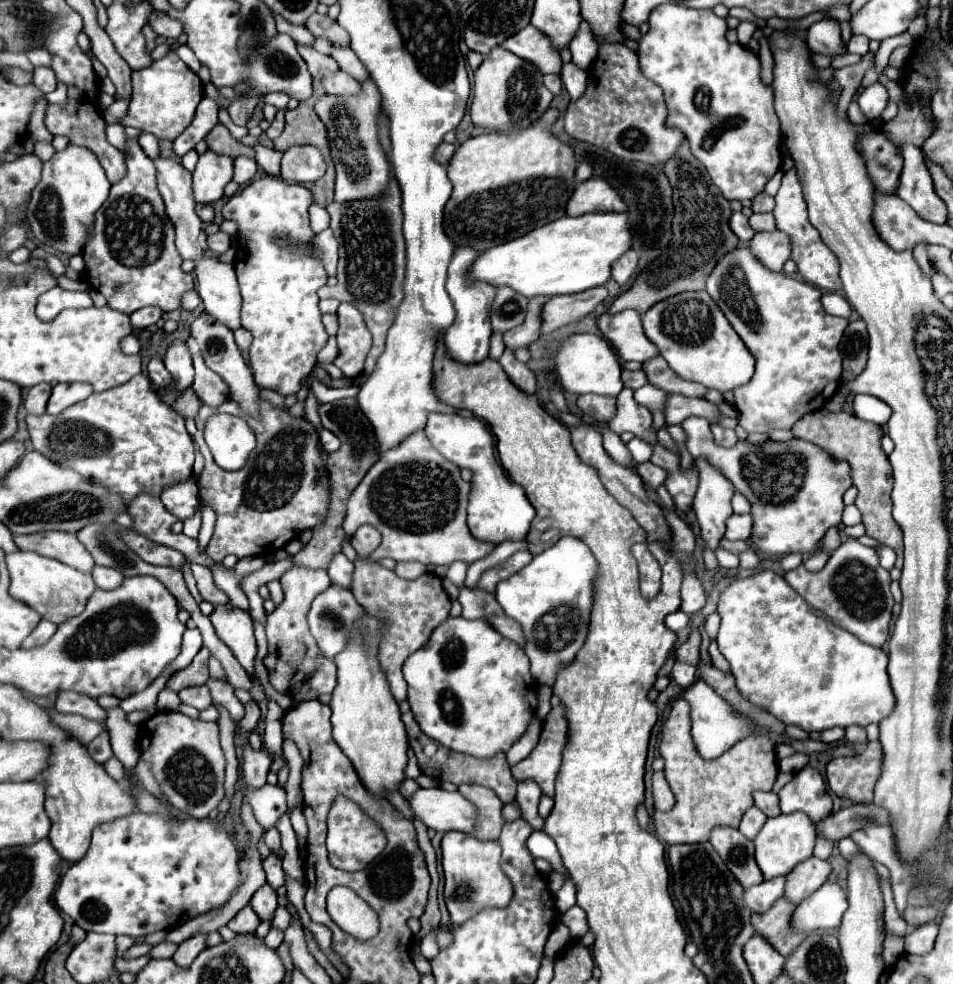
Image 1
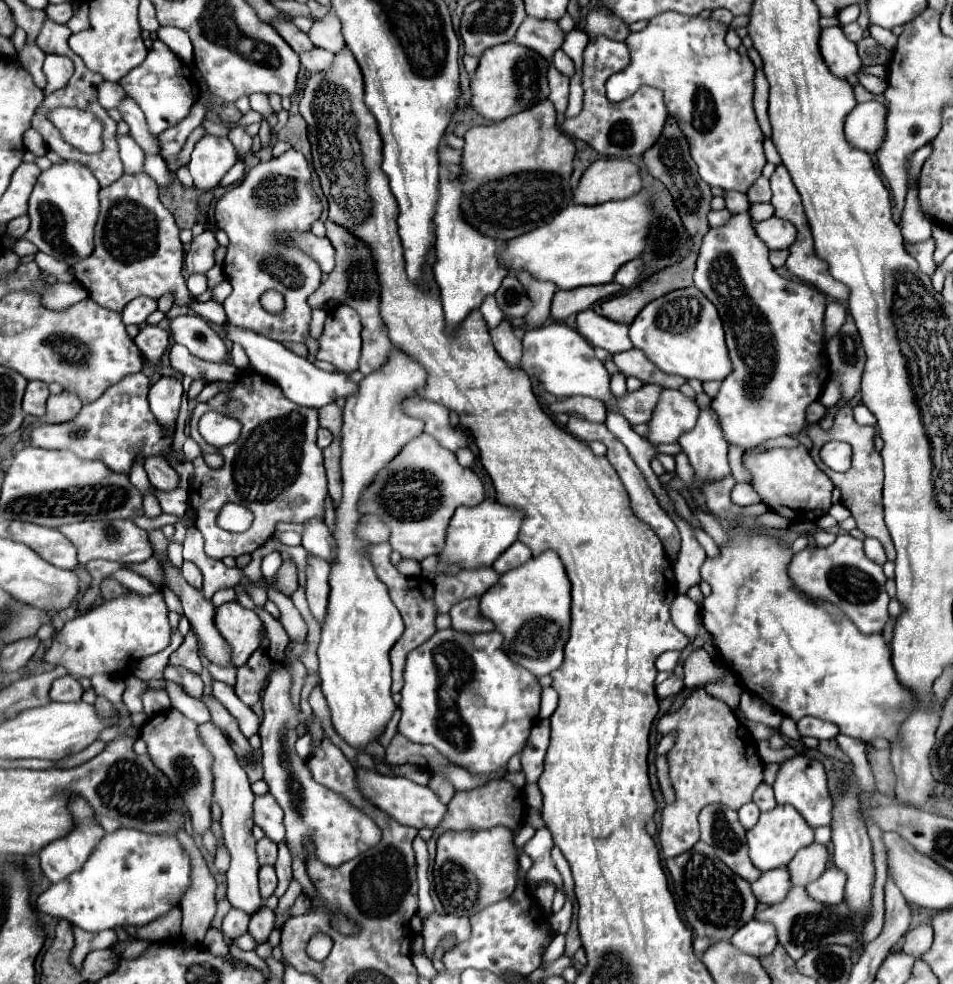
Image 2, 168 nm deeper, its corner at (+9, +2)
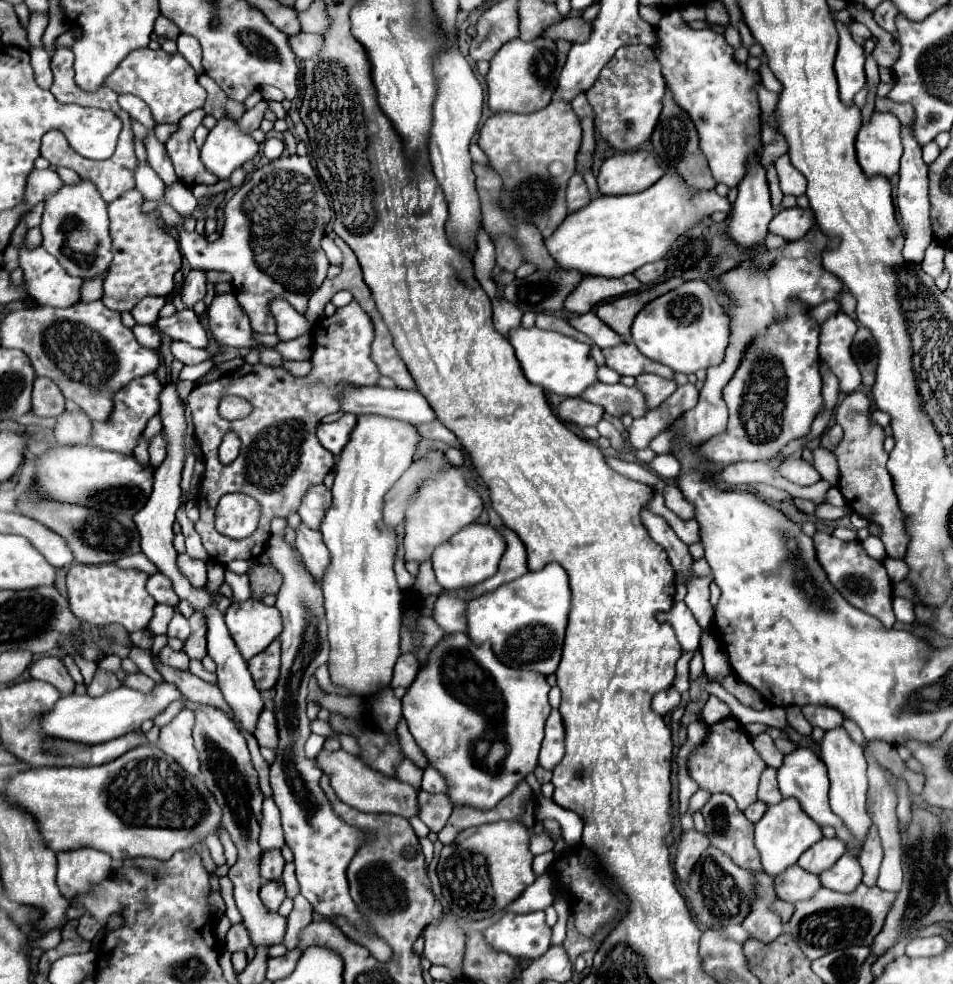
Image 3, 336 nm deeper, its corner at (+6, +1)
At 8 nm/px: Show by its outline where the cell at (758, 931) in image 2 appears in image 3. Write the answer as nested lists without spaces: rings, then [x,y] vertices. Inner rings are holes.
[[[764,870],[752,872],[752,876],[754,876],[756,898],[754,898],[750,914],[746,916],[742,926],[752,934],[752,938],[768,944],[768,942],[776,940],[784,930],[778,912],[772,910],[772,904],[778,900],[778,894],[774,890],[776,882]]]

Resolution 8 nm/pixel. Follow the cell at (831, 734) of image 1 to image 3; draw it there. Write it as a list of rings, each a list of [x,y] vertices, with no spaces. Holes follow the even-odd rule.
[[[810,704],[806,708],[802,708],[802,714],[808,718],[808,722],[812,726],[820,726],[824,730],[832,730],[832,728],[840,726],[844,720],[844,716],[836,708],[814,708]]]

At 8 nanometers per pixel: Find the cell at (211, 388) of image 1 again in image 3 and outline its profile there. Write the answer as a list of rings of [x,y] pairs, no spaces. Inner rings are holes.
[[[172,342],[172,354],[182,364],[198,364],[198,362],[204,362],[210,356],[208,350],[194,348],[194,346],[186,344],[186,342]]]

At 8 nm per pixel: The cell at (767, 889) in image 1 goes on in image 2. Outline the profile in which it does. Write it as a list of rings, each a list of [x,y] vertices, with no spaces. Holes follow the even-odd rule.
[[[785,867],[781,869],[775,869],[775,871],[765,871],[753,885],[753,895],[759,903],[765,903],[765,905],[773,905],[773,903],[779,903],[787,891],[791,887],[791,881],[789,881],[789,873]]]

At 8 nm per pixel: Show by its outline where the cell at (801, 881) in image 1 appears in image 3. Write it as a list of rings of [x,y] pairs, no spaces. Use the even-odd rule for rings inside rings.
[[[822,838],[820,842],[812,844],[798,860],[798,866],[802,866],[808,872],[822,874],[828,870],[842,854],[846,852],[846,844],[840,838]]]

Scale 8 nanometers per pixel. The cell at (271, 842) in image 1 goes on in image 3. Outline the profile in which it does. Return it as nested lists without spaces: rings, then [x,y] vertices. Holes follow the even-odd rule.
[[[270,850],[262,856],[260,860],[260,876],[268,882],[268,880],[280,880],[282,878],[282,870],[284,870],[286,860],[282,858],[282,854],[278,850]]]

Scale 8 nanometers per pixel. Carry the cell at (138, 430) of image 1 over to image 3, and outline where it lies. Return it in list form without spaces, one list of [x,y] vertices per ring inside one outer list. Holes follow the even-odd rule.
[[[148,374],[142,378],[132,380],[128,386],[124,386],[116,396],[114,396],[114,412],[108,422],[92,422],[94,434],[90,440],[90,446],[100,446],[112,452],[122,452],[122,454],[132,454],[138,436],[146,428],[146,422],[158,412],[158,392],[162,392],[162,384],[156,378],[156,374]]]

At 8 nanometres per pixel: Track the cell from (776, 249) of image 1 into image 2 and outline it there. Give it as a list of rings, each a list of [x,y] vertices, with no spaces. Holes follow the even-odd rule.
[[[777,217],[755,223],[755,233],[759,235],[759,239],[763,239],[767,249],[771,249],[771,251],[789,249],[791,243],[795,241],[795,235],[797,235],[793,223],[777,219]]]

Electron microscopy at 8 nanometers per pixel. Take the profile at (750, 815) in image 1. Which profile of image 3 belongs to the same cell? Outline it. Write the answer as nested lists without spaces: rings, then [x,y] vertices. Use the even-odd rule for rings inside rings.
[[[756,800],[754,804],[750,804],[750,808],[746,808],[746,810],[744,810],[744,814],[746,814],[746,818],[748,818],[750,822],[754,822],[754,824],[756,824],[756,822],[764,816],[766,808],[768,808],[766,804],[762,804],[760,800]]]

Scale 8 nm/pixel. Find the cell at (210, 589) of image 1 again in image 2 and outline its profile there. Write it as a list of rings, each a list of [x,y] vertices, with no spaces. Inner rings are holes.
[[[185,561],[185,563],[183,563],[183,569],[181,569],[181,573],[183,573],[185,581],[187,581],[191,587],[195,587],[195,589],[201,589],[201,571],[199,571],[199,567],[197,567],[195,563],[191,563],[191,561]]]

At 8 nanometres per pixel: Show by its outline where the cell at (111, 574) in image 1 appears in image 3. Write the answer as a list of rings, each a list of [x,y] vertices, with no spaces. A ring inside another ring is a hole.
[[[160,572],[150,576],[146,588],[148,588],[148,592],[154,596],[154,600],[158,604],[168,604],[168,606],[176,608],[178,602],[180,602],[176,592],[174,592],[174,588],[172,588],[172,584],[170,584],[170,580],[166,580],[166,576],[162,576]]]

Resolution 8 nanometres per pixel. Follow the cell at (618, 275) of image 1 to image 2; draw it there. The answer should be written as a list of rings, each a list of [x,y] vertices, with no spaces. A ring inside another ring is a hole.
[[[631,259],[631,263],[619,267],[619,271],[615,273],[613,281],[619,283],[619,285],[623,285],[623,287],[631,287],[637,281],[641,269],[643,269],[643,261],[641,259]]]

